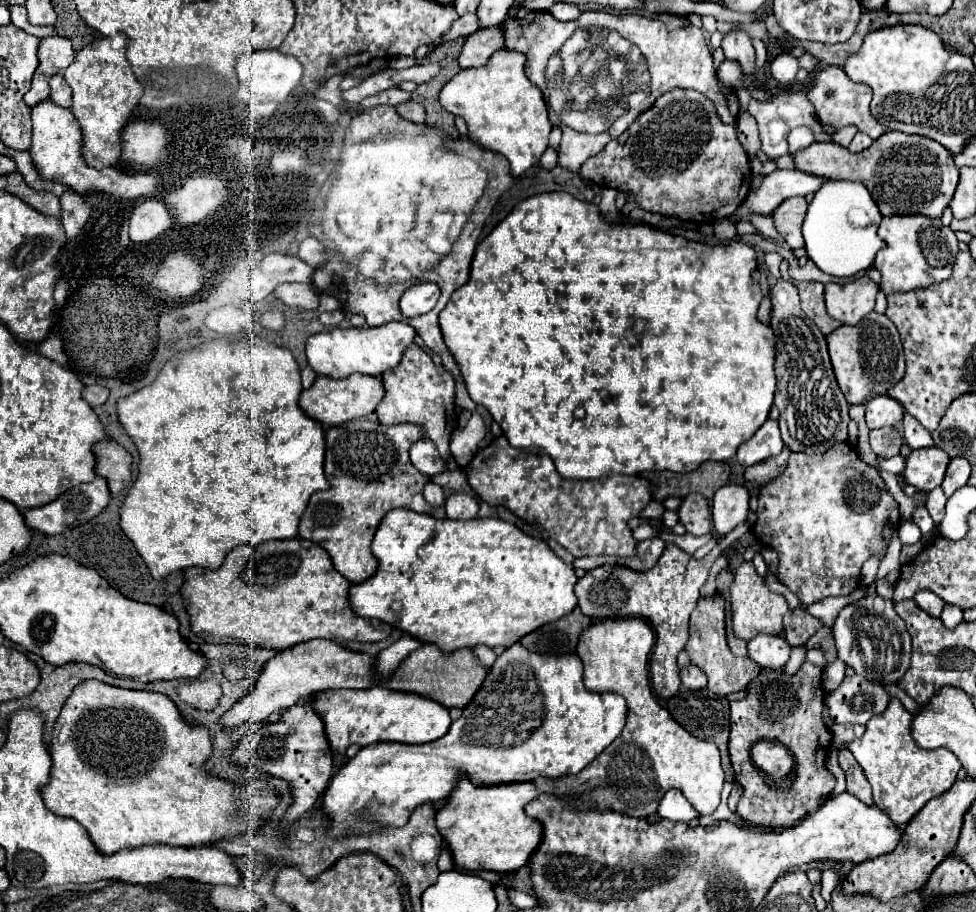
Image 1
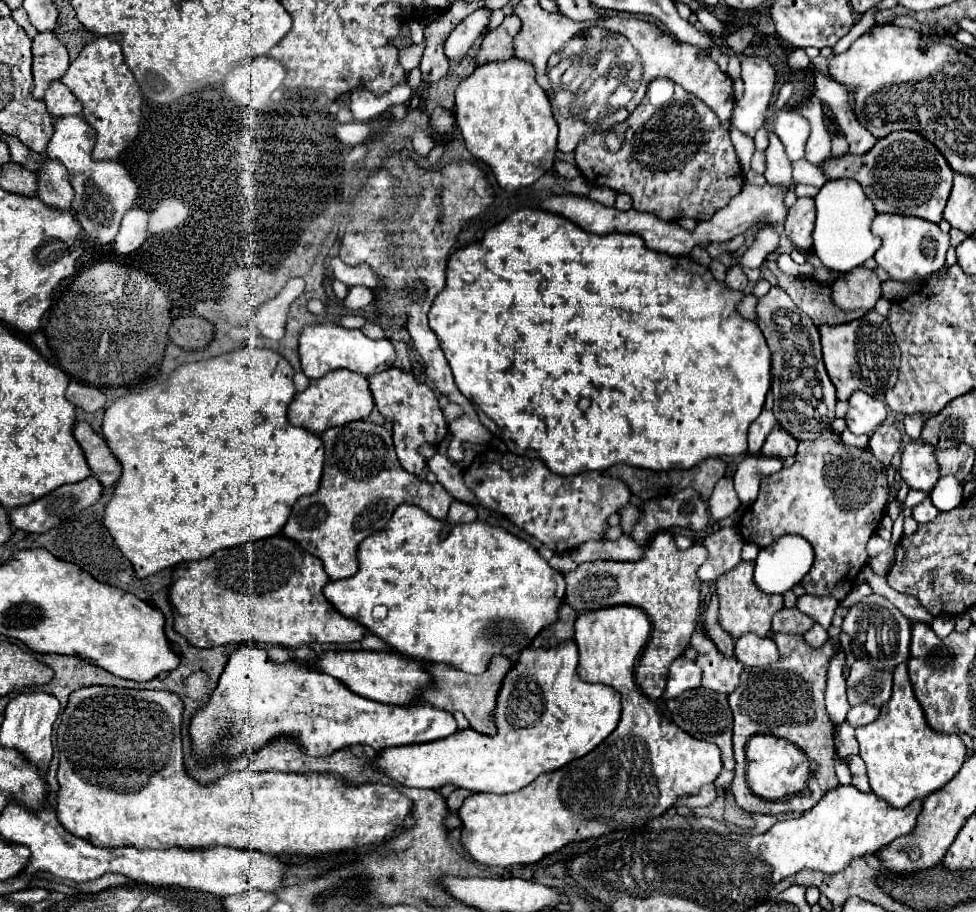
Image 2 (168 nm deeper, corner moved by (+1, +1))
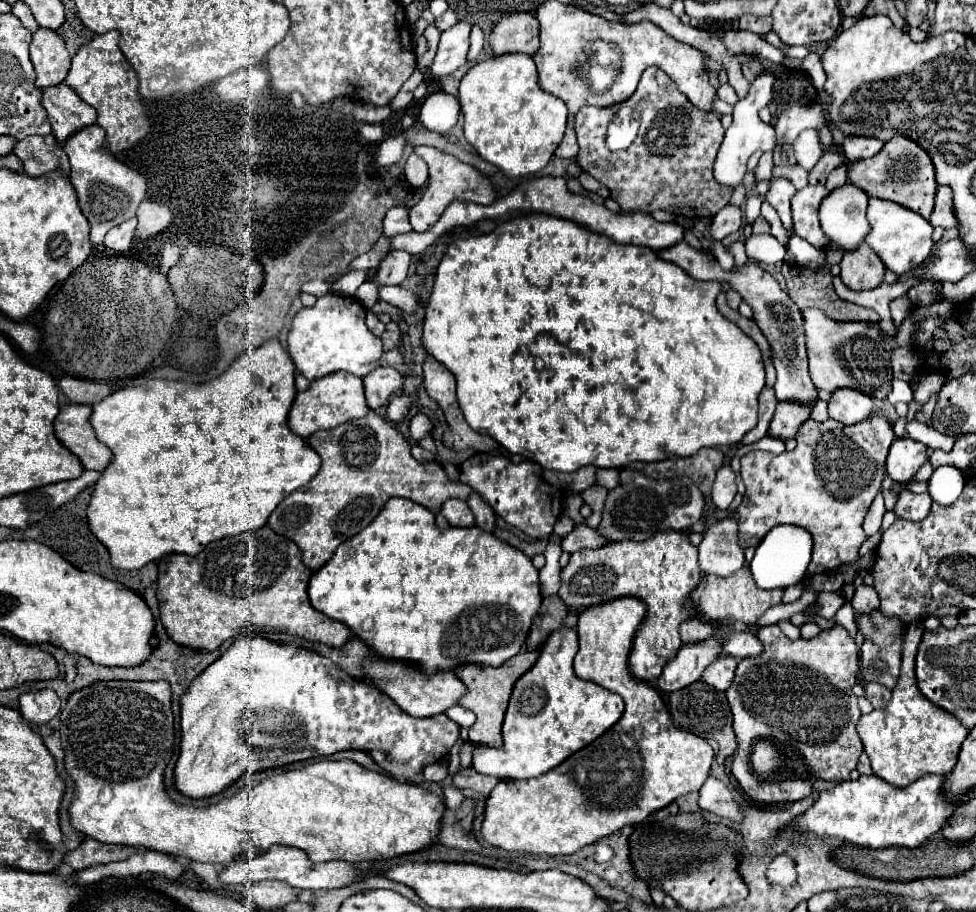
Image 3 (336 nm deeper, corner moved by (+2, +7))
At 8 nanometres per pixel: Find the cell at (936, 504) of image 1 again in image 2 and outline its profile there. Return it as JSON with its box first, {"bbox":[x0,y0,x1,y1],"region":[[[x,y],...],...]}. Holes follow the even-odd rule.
{"bbox":[913,499,937,523],"region":[[[925,499],[925,501],[921,501],[915,509],[913,509],[913,519],[917,521],[917,523],[929,523],[929,521],[933,521],[935,517],[937,517],[937,509],[933,507],[933,503],[931,503],[931,499]]]}

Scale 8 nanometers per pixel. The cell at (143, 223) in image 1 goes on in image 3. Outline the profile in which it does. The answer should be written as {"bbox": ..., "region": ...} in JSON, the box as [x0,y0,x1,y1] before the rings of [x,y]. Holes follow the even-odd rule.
{"bbox":[104,217,138,253],"region":[[[132,217],[132,219],[116,225],[114,229],[110,229],[106,239],[104,239],[104,245],[114,249],[114,251],[118,251],[118,253],[126,251],[130,247],[130,243],[132,243],[132,237],[134,237],[134,231],[136,231],[136,223],[138,223],[138,219]]]}

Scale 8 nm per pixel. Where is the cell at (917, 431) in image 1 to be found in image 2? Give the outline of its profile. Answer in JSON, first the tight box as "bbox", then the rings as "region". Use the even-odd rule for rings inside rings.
{"bbox":[903,413,925,441],"region":[[[921,413],[907,415],[903,423],[905,423],[905,431],[907,431],[907,435],[909,435],[913,441],[917,441],[917,439],[921,437],[921,429],[923,429],[923,425],[925,425],[925,417],[923,417]]]}

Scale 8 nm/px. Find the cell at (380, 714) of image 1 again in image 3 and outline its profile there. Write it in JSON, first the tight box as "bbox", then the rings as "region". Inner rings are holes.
{"bbox":[174,637,460,799],"region":[[[252,637],[252,639],[242,639],[236,641],[218,661],[214,661],[202,675],[198,675],[192,685],[188,687],[188,691],[180,697],[180,707],[182,707],[182,715],[180,715],[180,729],[182,729],[182,743],[180,743],[180,757],[174,769],[174,777],[176,777],[176,787],[194,799],[202,799],[202,797],[210,797],[220,793],[224,787],[228,787],[232,781],[236,781],[242,773],[254,773],[254,771],[262,771],[268,767],[280,767],[292,761],[304,761],[304,759],[312,759],[312,757],[324,757],[324,755],[332,755],[338,751],[346,751],[346,749],[360,749],[366,751],[374,757],[374,761],[378,765],[382,765],[386,771],[390,771],[398,781],[424,781],[422,775],[418,775],[422,771],[422,767],[432,765],[440,759],[444,759],[450,749],[454,747],[454,743],[460,737],[460,727],[458,723],[454,723],[452,719],[448,719],[444,713],[440,715],[432,715],[432,717],[412,717],[408,713],[404,713],[388,695],[380,693],[376,687],[372,687],[370,683],[350,677],[348,673],[344,673],[340,667],[336,667],[334,661],[326,659],[324,655],[304,649],[304,647],[296,647],[296,645],[288,645],[288,643],[278,643],[278,641],[270,641],[266,637]]]}

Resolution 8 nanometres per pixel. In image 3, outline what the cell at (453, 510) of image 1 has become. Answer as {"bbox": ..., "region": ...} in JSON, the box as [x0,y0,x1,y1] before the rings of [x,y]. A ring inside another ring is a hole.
{"bbox":[440,499,474,527],"region":[[[448,499],[440,507],[440,515],[454,527],[470,527],[470,525],[474,525],[474,515],[472,515],[470,507],[466,505],[466,501],[462,501],[462,499]]]}

